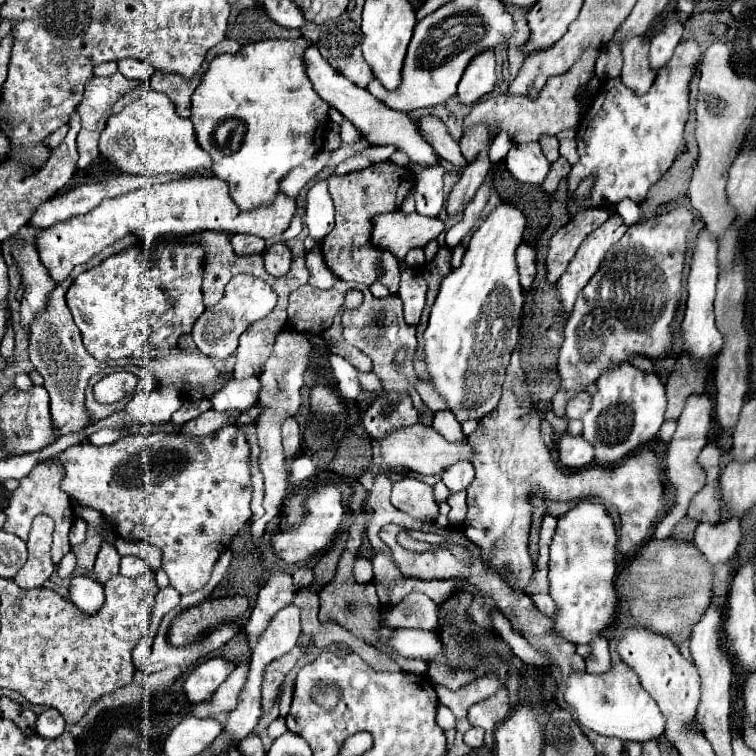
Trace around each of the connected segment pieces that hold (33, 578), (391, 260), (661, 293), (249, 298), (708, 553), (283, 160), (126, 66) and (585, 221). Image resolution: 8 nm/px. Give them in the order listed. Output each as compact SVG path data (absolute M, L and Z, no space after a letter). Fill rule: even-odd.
M39 516L33 522L31 534L29 534L29 560L25 566L17 572L13 578L23 590L33 590L41 588L49 576L55 570L55 564L51 562L51 534L53 534L53 522L47 516Z
M381 160L381 162L371 164L365 170L359 170L359 172L333 174L327 180L327 184L329 184L329 192L335 202L335 208L337 208L335 228L321 242L321 252L323 252L327 266L341 280L353 280L353 282L365 284L365 286L381 282L383 286L391 288L393 294L397 294L397 290L399 290L399 262L391 252L379 250L379 246L373 246L371 232L373 232L373 218L379 214L399 210L403 200L407 198L407 194L413 190L411 170L397 166L391 160ZM379 262L383 262L385 274L377 276L373 280L373 266L377 266Z
M679 206L653 220L629 226L623 238L611 246L601 268L581 290L565 326L565 342L557 364L559 392L551 400L557 416L565 416L569 396L585 390L609 368L625 364L633 356L651 360L669 356L673 342L671 322L683 294L681 274L691 226L693 212Z
M237 274L231 278L231 282L225 288L225 296L211 308L205 310L205 314L195 322L193 326L193 340L197 348L211 358L225 360L237 350L237 340L239 336L257 320L265 318L277 304L277 294L275 290L265 284L261 278L251 276L251 274Z
M729 518L719 524L701 522L695 530L695 544L713 566L729 562L737 552L739 540L741 540L739 518Z
M297 38L297 40L261 40L261 42L251 42L247 46L241 46L241 50L237 54L221 54L217 58L213 58L209 62L207 72L203 74L201 84L197 86L197 90L193 92L193 106L191 106L191 122L197 130L197 142L199 146L211 154L213 162L215 162L215 176L223 178L229 182L231 186L231 196L235 198L237 206L243 210L251 210L253 206L263 206L263 204L271 204L279 192L279 178L283 178L283 174L287 174L287 170L293 170L295 166L299 166L299 162L305 162L307 158L311 158L311 154L317 154L323 146L323 132L325 132L325 120L327 120L327 108L329 104L323 102L323 98L319 98L319 94L315 94L307 74L305 74L305 66L303 66L303 54L305 48L313 44L307 38Z
M135 58L121 60L121 62L117 62L117 66L119 66L119 72L123 76L127 76L129 80L145 80L147 82L151 78L151 74L153 74L153 68L149 64L139 62Z
M587 208L577 212L567 226L563 226L551 240L549 240L549 256L547 256L547 278L549 282L557 282L557 278L567 270L571 258L575 256L581 242L599 228L611 212L607 208Z

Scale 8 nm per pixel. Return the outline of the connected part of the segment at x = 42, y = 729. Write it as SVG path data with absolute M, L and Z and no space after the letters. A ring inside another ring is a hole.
M47 708L43 714L39 714L39 718L37 718L37 732L43 738L57 738L57 736L63 734L63 730L65 730L65 720L59 714L59 710Z

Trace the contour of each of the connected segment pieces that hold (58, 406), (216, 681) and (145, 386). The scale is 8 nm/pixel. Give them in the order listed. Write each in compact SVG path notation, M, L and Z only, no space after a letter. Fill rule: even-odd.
M129 234L117 242L113 242L111 246L107 246L103 252L99 252L95 258L91 258L91 262L83 264L83 266L75 266L75 270L63 280L59 282L53 292L49 294L47 306L35 314L35 320L31 322L31 332L29 332L29 360L33 362L35 370L43 376L45 380L45 390L51 396L51 416L55 418L55 428L59 430L59 436L63 434L71 434L71 432L79 432L87 422L89 422L89 414L85 408L85 388L87 382L93 374L101 372L101 368L107 368L109 362L99 362L95 360L83 346L81 342L81 332L73 322L73 316L65 304L65 292L69 290L69 286L73 284L73 280L93 268L95 264L103 262L105 258L109 258L111 254L117 254L119 250L125 250L129 246L138 244L138 238Z
M207 658L197 664L185 680L185 694L189 702L207 702L233 668L235 664L225 658Z
M129 366L129 372L133 372L133 374L139 378L133 392L141 392L141 390L151 390L151 388L153 388L151 374L147 374L147 370L143 370L143 368L139 368L139 366Z

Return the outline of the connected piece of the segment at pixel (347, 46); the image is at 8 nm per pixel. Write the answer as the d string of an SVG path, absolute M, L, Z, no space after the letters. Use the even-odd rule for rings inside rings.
M341 20L333 26L321 26L319 50L323 58L345 78L357 86L367 86L373 72L361 54L361 28L351 20Z

